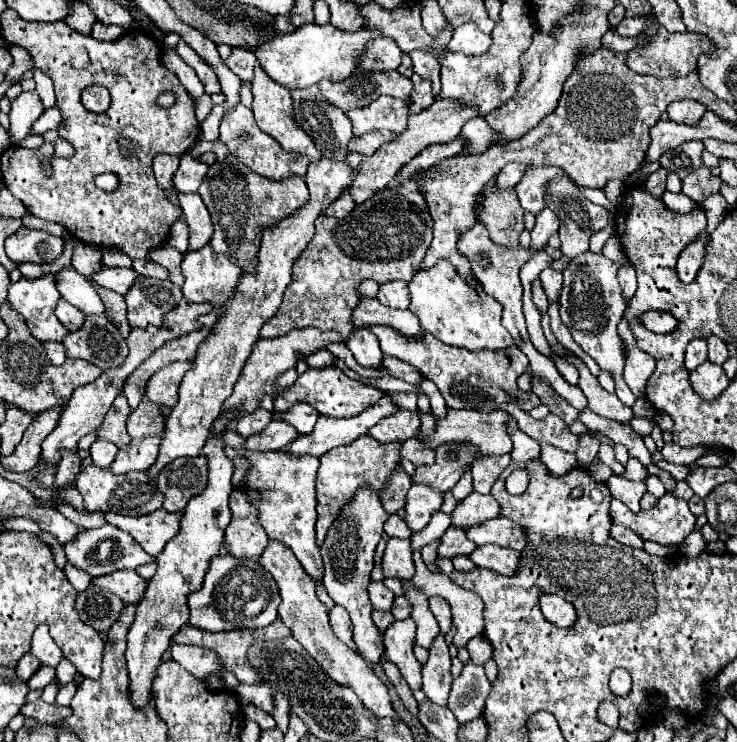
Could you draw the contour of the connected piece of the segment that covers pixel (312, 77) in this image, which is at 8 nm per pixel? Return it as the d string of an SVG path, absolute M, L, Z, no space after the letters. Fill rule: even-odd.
M306 25L298 27L294 33L276 35L272 39L260 39L258 47L252 51L264 69L264 73L274 79L276 83L284 85L286 89L306 89L322 79L328 79L332 83L344 81L352 75L352 69L364 51L364 45L372 39L380 37L374 31L356 31L354 35L346 35L338 31L336 27L328 25Z

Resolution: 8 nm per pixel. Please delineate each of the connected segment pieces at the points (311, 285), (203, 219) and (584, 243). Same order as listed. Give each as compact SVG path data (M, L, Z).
M410 179L402 183L402 187L398 187L398 183L392 181L386 189L374 193L370 199L360 203L346 219L330 219L326 215L320 215L316 219L314 239L292 265L292 283L284 291L282 305L276 311L276 315L264 323L260 337L274 339L286 335L292 329L302 329L302 327L316 327L322 331L336 329L342 335L348 335L352 331L350 307L354 307L358 297L358 287L364 279L374 279L378 283L402 279L408 283L416 273L416 267L420 265L422 255L428 251L432 241L432 219L424 195L420 191L420 183L422 179Z
M198 193L194 195L180 195L180 207L186 217L186 225L190 229L188 239L188 253L198 251L212 239L212 221L206 205Z
M566 175L564 177L558 177L554 181L550 181L548 185L548 195L546 195L546 207L550 207L556 217L560 219L560 231L558 231L558 237L562 241L560 245L560 251L562 251L562 257L566 259L574 259L576 255L584 253L588 249L588 241L594 233L602 231L610 221L612 221L612 213L606 209L606 207L600 207L600 205L594 205L590 203L576 187L574 181L570 181Z

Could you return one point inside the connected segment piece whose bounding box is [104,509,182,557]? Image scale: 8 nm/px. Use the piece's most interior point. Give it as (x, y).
(152, 531)

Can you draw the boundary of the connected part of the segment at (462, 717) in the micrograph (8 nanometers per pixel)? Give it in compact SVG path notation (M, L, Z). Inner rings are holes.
M471 660L464 664L459 677L453 680L447 707L464 725L476 717L482 717L486 697L490 693L490 681L484 667Z

